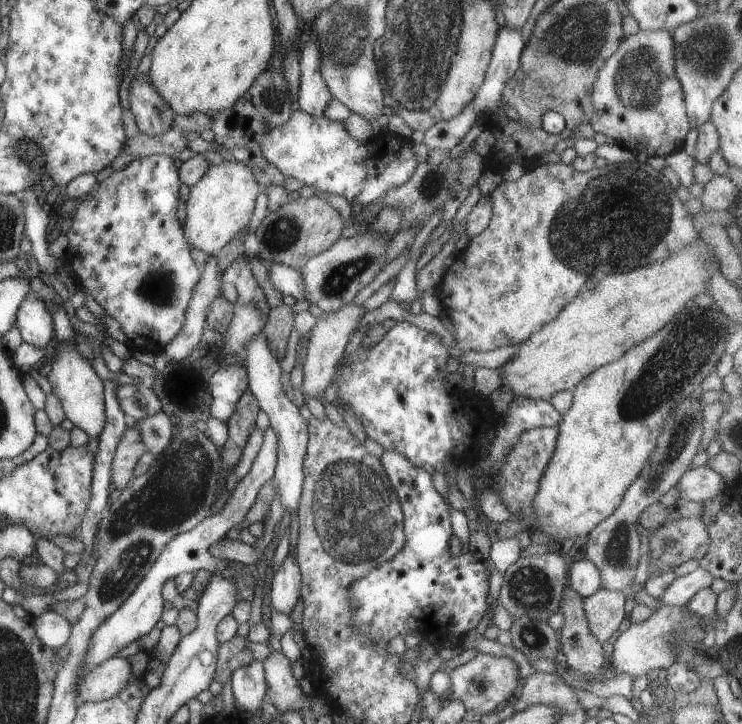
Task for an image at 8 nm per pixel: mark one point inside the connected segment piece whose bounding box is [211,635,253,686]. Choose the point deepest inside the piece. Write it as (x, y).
(231, 655)

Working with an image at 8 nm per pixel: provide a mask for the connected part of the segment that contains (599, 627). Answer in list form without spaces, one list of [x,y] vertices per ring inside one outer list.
[[[601,590],[595,592],[590,597],[583,599],[583,611],[586,617],[587,626],[591,634],[601,645],[605,641],[610,641],[617,634],[618,626],[624,622],[624,602],[626,593]]]

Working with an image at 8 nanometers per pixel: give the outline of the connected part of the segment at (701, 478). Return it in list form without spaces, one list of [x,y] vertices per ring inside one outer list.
[[[704,465],[688,468],[674,488],[679,492],[678,499],[703,503],[707,502],[707,500],[711,500],[713,496],[721,494],[723,487],[724,481],[721,479],[721,476]]]

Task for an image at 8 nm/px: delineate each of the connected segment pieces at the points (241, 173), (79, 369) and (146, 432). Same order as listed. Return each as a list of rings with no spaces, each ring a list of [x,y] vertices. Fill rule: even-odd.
[[[225,158],[217,165],[208,165],[198,182],[189,188],[189,198],[185,202],[182,232],[189,247],[201,250],[208,257],[215,255],[237,232],[246,228],[262,188],[251,168],[241,162]]]
[[[61,346],[49,363],[51,368],[46,375],[47,382],[51,386],[52,394],[61,404],[65,419],[69,420],[73,427],[81,428],[89,437],[98,438],[105,424],[105,388],[91,368],[89,360],[81,358],[81,354],[73,346]]]
[[[161,411],[145,416],[141,420],[128,418],[126,427],[131,426],[137,430],[141,444],[151,456],[159,455],[171,441],[171,422],[169,418]]]

